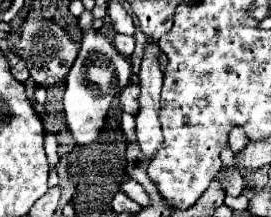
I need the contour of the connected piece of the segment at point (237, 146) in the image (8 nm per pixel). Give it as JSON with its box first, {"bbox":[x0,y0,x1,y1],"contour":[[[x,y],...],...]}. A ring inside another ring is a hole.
{"bbox":[229,128,249,154],"contour":[[[233,128],[231,136],[229,136],[229,146],[231,146],[233,154],[241,152],[241,150],[243,150],[247,144],[249,144],[249,140],[247,140],[247,136],[245,136],[243,128]]]}

